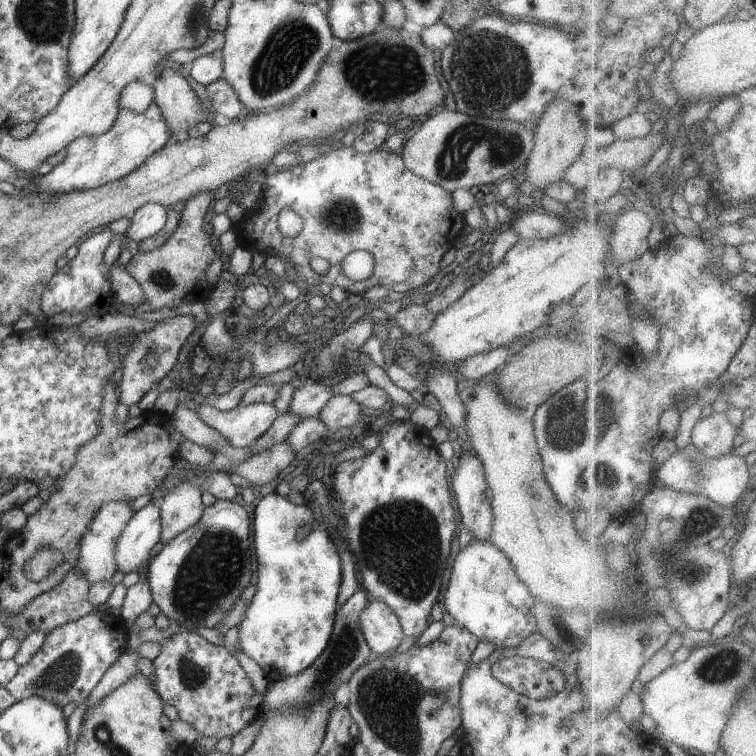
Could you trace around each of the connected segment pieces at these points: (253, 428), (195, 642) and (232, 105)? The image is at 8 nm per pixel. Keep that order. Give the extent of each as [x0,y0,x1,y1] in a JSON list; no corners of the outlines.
[[197,403,279,448],[152,630,263,738],[206,77,246,119]]

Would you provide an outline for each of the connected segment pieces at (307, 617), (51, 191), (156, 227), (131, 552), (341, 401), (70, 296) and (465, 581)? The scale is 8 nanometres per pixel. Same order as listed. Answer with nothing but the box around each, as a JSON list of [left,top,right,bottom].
[[237,492,342,681],[16,103,170,197],[125,203,169,242],[115,501,161,574],[316,395,362,430],[41,229,115,318],[441,539,537,649]]

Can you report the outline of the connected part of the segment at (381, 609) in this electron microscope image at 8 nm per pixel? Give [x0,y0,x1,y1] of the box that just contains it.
[359,599,406,657]

